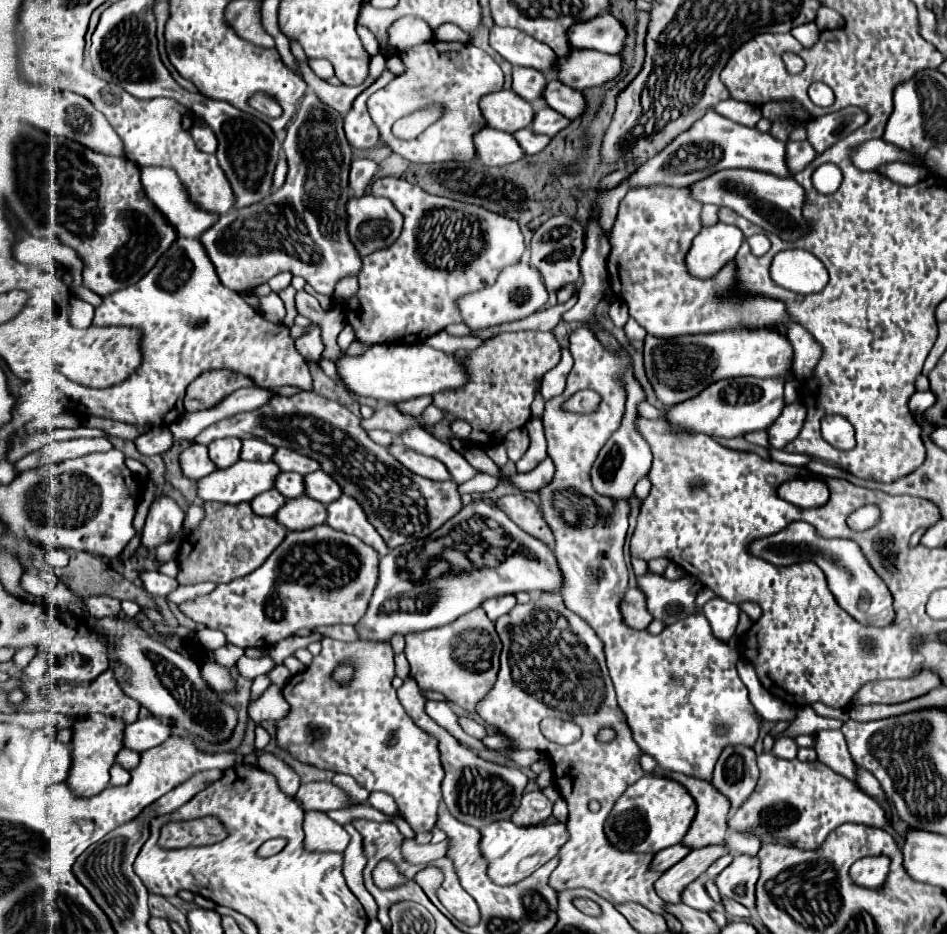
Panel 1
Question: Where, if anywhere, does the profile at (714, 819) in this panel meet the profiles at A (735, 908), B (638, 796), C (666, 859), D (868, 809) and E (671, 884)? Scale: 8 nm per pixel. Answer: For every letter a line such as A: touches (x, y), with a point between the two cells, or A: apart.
A: apart
B: touches (690, 796)
C: touches (687, 845)
D: touches (727, 821)
E: touches (708, 844)

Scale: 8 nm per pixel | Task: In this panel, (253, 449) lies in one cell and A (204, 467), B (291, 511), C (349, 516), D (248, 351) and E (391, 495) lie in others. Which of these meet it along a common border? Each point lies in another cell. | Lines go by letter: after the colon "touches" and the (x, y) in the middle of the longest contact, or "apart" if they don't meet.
A: apart
B: apart
C: apart
D: apart
E: touches (262, 440)

